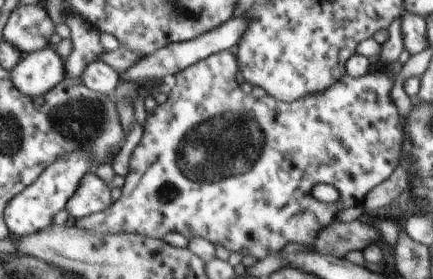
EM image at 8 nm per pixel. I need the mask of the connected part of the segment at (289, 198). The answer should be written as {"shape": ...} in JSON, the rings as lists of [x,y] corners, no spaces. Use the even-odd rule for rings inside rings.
{"shape":[[[233,48],[214,53],[175,75],[171,82],[172,89],[167,96],[167,101],[147,113],[143,123],[142,139],[130,157],[130,169],[125,176],[121,197],[105,211],[78,218],[76,223],[78,228],[93,230],[103,235],[130,233],[155,239],[163,239],[165,235],[177,232],[187,239],[203,237],[213,245],[221,245],[229,252],[237,251],[247,260],[256,261],[262,260],[269,254],[281,252],[282,247],[287,243],[297,243],[297,245],[305,245],[308,249],[312,249],[320,229],[331,224],[336,219],[338,212],[361,204],[370,189],[390,176],[401,157],[400,149],[404,139],[404,131],[401,131],[397,109],[389,99],[389,89],[391,89],[392,82],[387,75],[367,72],[359,77],[351,77],[345,74],[323,92],[314,93],[292,102],[279,101],[269,94],[257,99],[257,97],[253,97],[253,93],[249,93],[249,89],[245,89],[245,85],[241,85],[243,77],[235,51],[236,49]],[[317,183],[332,185],[339,195],[337,201],[326,204],[315,200],[310,193],[311,187]]]}

